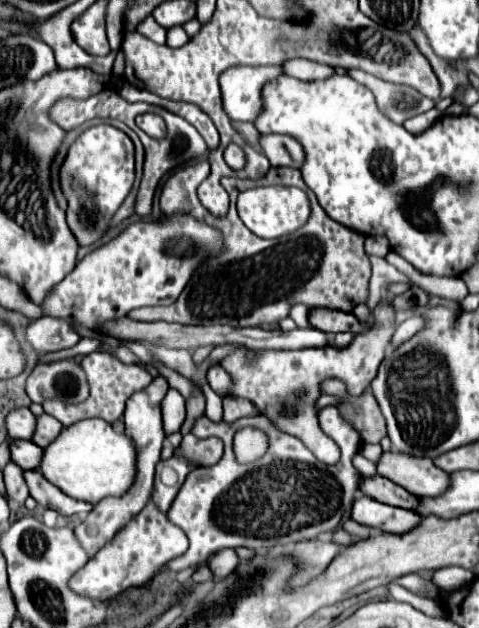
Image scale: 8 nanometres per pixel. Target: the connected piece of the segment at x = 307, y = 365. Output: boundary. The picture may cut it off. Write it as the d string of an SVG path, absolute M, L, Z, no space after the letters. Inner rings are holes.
M379 304L373 312L373 328L363 336L355 336L353 342L343 350L333 346L301 350L249 350L245 346L237 346L219 362L231 376L231 386L225 396L249 400L259 414L267 416L281 432L301 438L321 462L337 464L339 446L323 434L317 420L315 404L321 396L321 384L327 378L335 378L347 386L349 396L361 396L377 374L377 368L385 356L385 348L391 342L395 332L393 316L395 310L391 304ZM249 352L255 352L253 360L249 360Z

